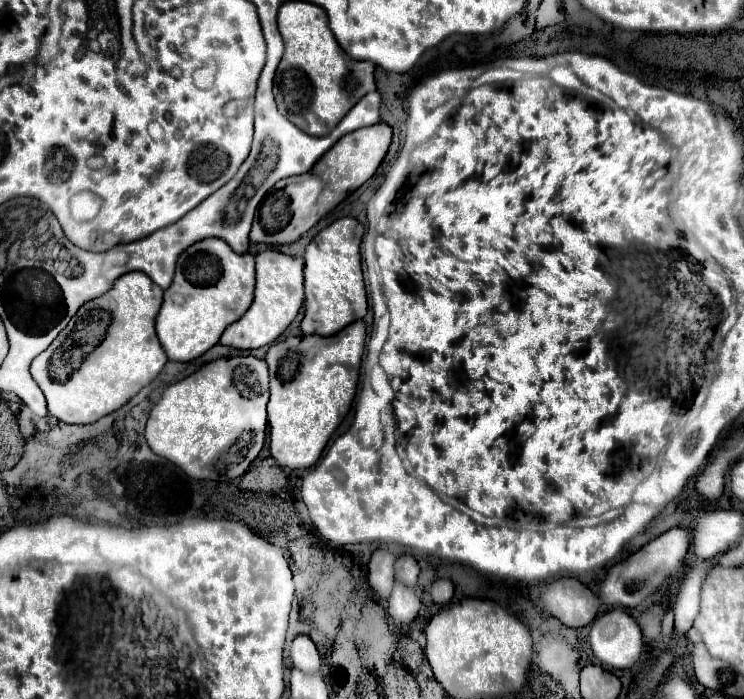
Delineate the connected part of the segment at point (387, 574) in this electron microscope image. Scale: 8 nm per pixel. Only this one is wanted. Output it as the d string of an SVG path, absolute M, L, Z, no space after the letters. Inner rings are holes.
M376 550L372 554L372 560L368 564L368 584L370 588L376 592L378 602L384 604L390 598L394 580L392 580L392 564L394 564L394 556L386 550Z

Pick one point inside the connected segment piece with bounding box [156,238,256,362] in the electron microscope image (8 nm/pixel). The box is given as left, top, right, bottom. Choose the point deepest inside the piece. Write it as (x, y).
(187, 330)

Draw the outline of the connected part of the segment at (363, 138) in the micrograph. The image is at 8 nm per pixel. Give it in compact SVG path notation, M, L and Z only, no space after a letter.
M378 122L378 124L372 124L372 126L366 126L366 128L360 128L360 130L354 130L346 136L342 136L316 164L310 172L306 174L300 174L300 176L290 176L286 178L286 186L284 186L284 192L290 196L290 212L292 212L292 220L288 222L288 226L276 234L270 234L266 232L264 240L258 240L258 242L266 242L266 244L290 244L294 240L298 240L304 232L308 232L322 216L326 216L334 206L338 206L340 200L344 200L344 194L348 192L354 192L358 186L362 186L374 172L376 168L380 166L382 158L386 156L386 150L390 146L390 140L392 140L392 128L384 122Z

